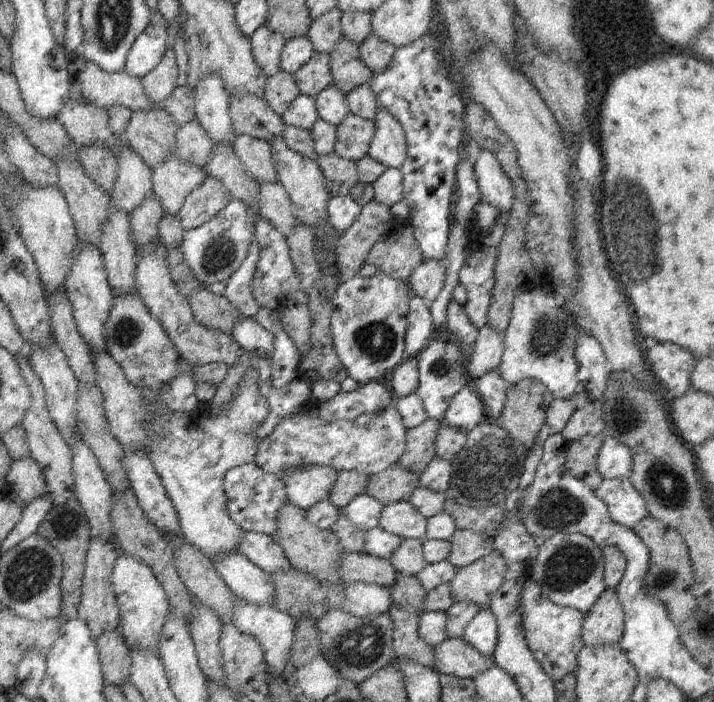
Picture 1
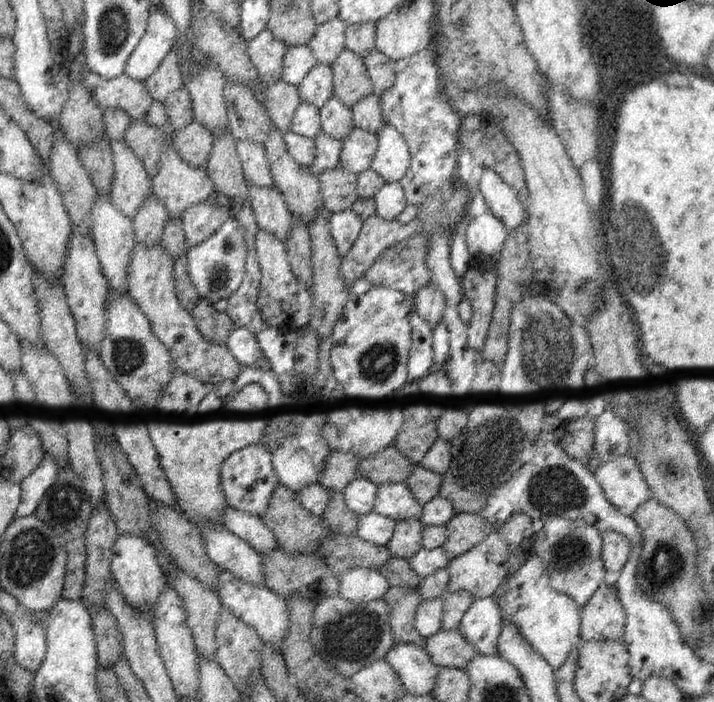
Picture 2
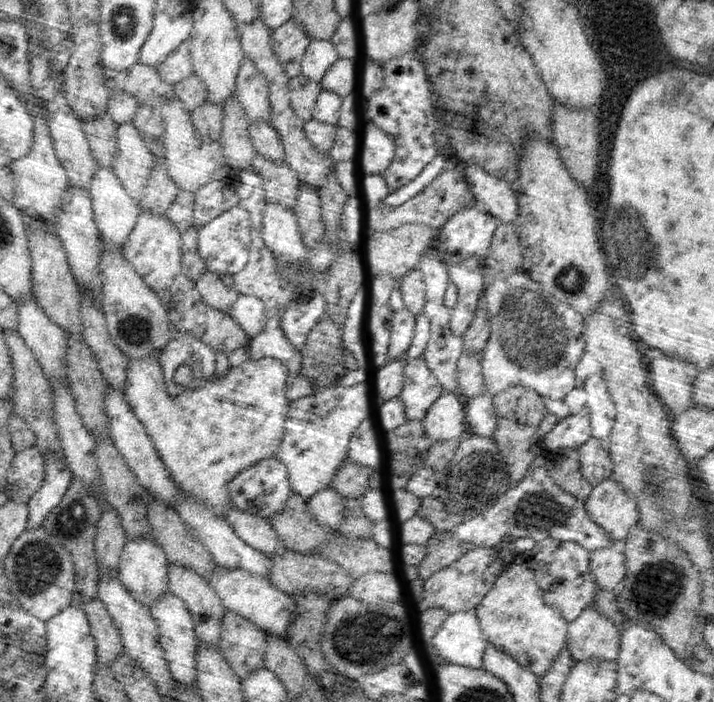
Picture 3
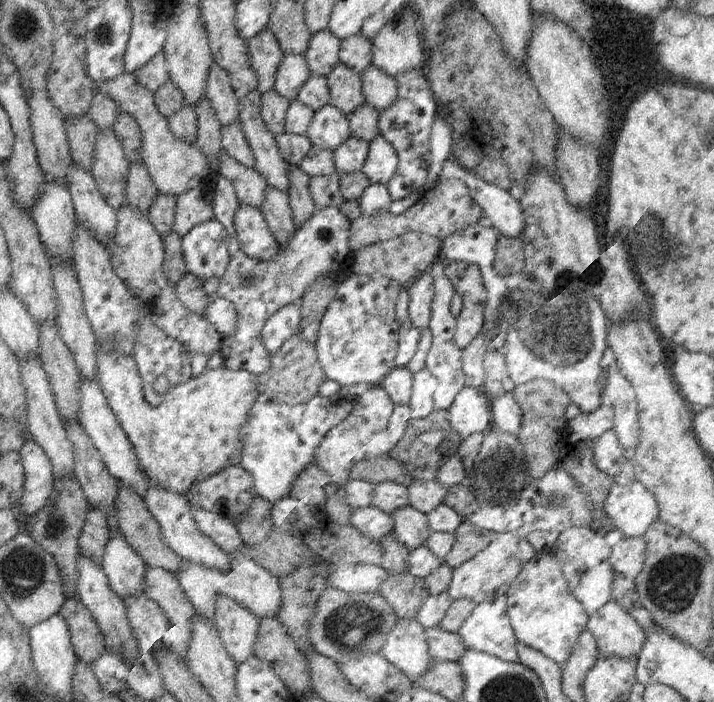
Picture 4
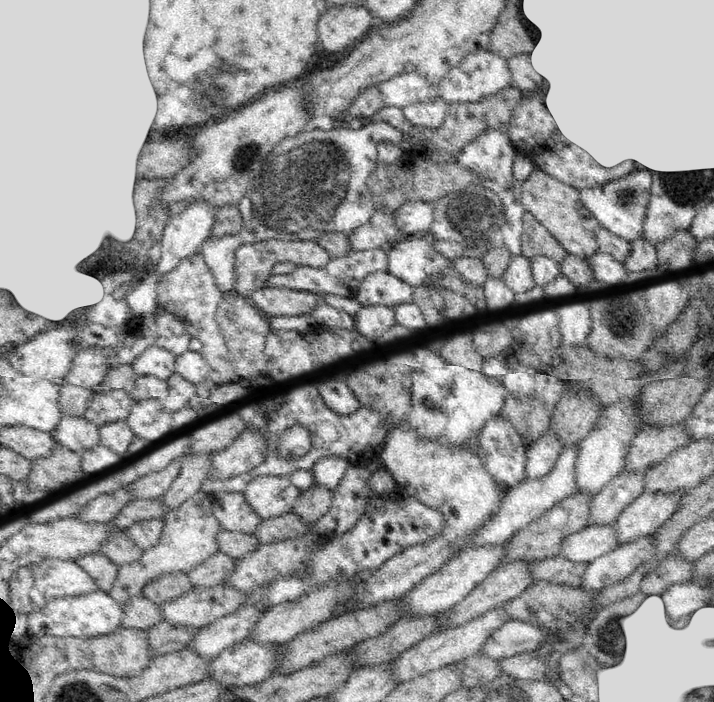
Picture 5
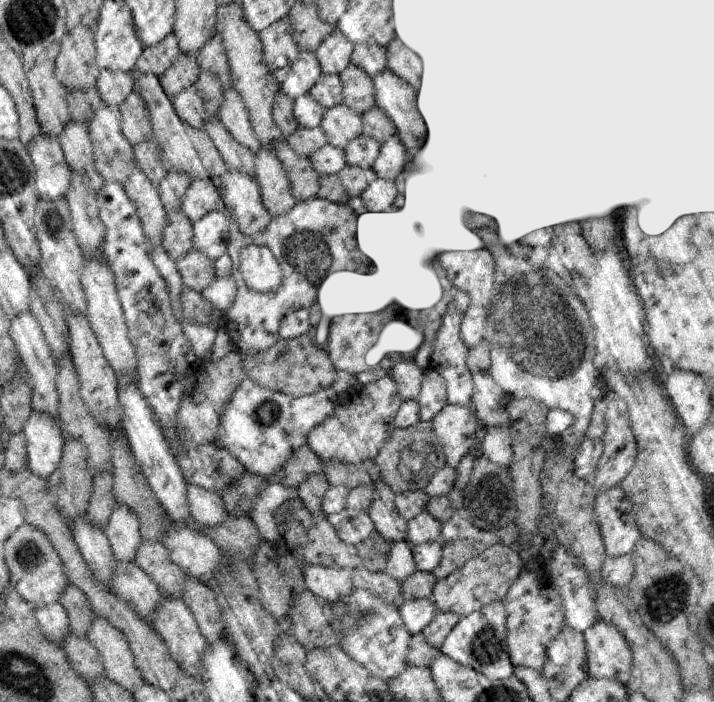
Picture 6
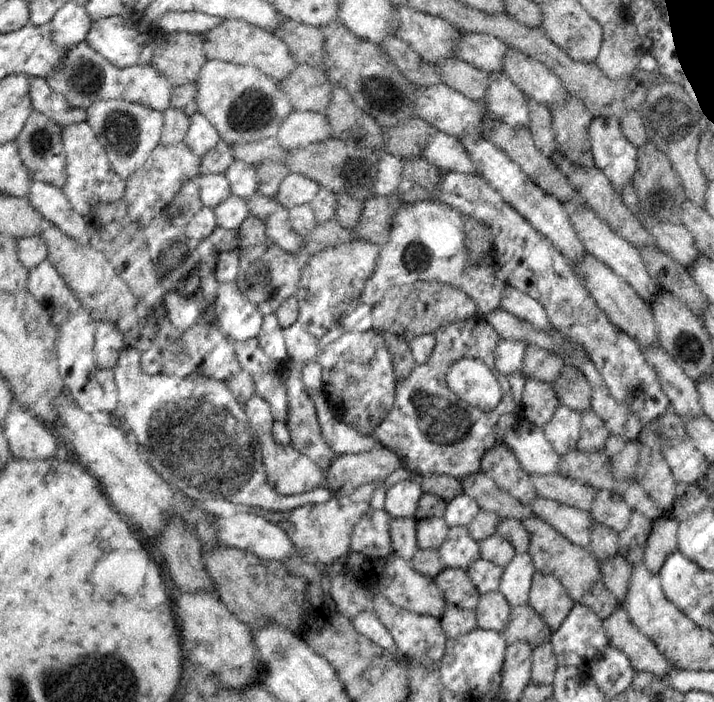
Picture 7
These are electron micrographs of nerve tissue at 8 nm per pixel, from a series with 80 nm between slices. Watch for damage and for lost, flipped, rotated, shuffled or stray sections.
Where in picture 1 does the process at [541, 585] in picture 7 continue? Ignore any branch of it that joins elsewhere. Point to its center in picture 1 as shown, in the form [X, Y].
[266, 46]

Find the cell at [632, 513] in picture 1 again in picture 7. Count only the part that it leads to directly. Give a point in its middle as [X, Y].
[45, 284]

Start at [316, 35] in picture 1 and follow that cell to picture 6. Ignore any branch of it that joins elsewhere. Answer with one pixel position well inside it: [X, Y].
[336, 53]

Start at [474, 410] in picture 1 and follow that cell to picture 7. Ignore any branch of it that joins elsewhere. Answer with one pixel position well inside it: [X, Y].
[235, 317]

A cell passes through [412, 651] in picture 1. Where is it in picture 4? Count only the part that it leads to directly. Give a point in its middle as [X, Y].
[405, 593]

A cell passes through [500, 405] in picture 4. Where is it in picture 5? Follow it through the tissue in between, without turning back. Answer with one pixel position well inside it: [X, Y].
[411, 218]

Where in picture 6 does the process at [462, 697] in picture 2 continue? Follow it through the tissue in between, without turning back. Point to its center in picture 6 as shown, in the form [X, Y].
[414, 691]

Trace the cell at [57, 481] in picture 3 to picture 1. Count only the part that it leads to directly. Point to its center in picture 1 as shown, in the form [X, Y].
[33, 514]

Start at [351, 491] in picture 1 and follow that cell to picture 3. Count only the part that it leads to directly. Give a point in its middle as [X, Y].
[351, 481]

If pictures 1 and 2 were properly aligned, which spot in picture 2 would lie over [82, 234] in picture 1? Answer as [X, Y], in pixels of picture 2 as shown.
[83, 250]

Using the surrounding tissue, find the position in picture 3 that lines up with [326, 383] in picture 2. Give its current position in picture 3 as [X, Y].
[343, 360]

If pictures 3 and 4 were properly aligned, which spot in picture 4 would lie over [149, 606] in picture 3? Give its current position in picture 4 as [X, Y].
[132, 616]

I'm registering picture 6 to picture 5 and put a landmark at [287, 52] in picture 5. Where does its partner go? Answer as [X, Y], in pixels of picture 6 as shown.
[673, 333]

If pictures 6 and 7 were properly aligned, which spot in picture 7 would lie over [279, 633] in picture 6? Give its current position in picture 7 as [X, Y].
[316, 61]

